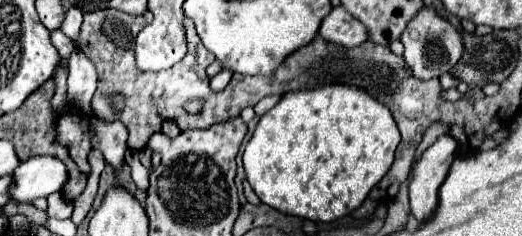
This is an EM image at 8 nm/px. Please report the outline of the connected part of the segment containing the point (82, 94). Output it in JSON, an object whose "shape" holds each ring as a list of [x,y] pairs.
{"shape":[[[74,48],[68,62],[68,102],[78,106],[82,112],[90,112],[90,100],[96,92],[96,68],[94,64]]]}

